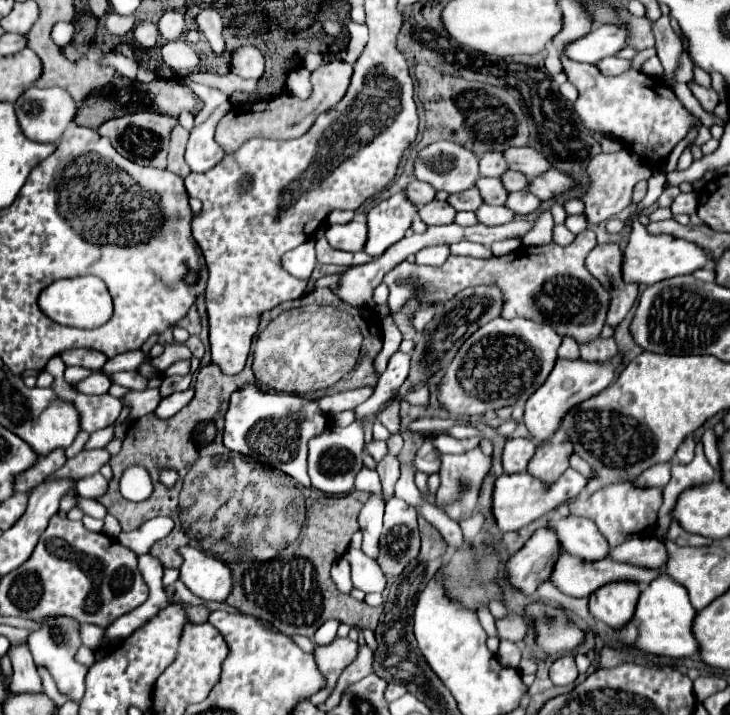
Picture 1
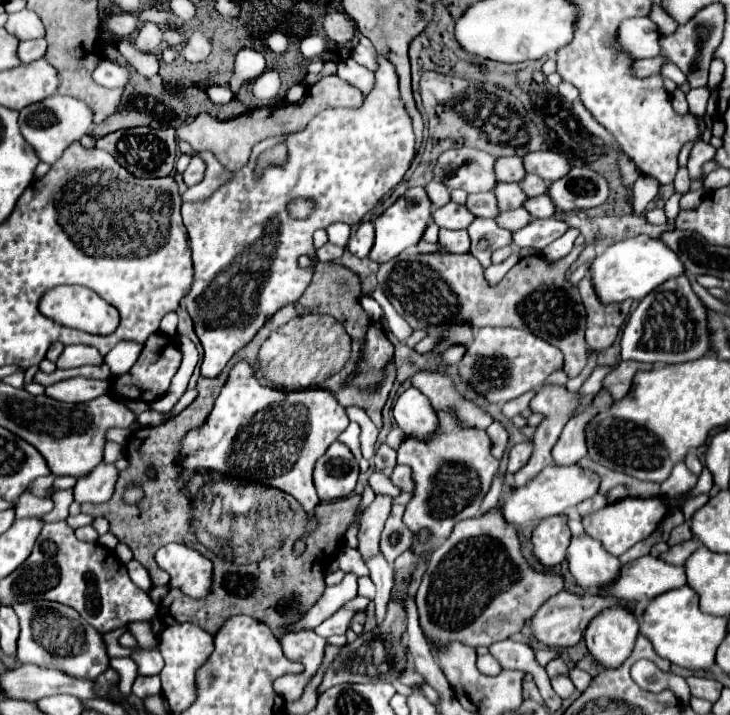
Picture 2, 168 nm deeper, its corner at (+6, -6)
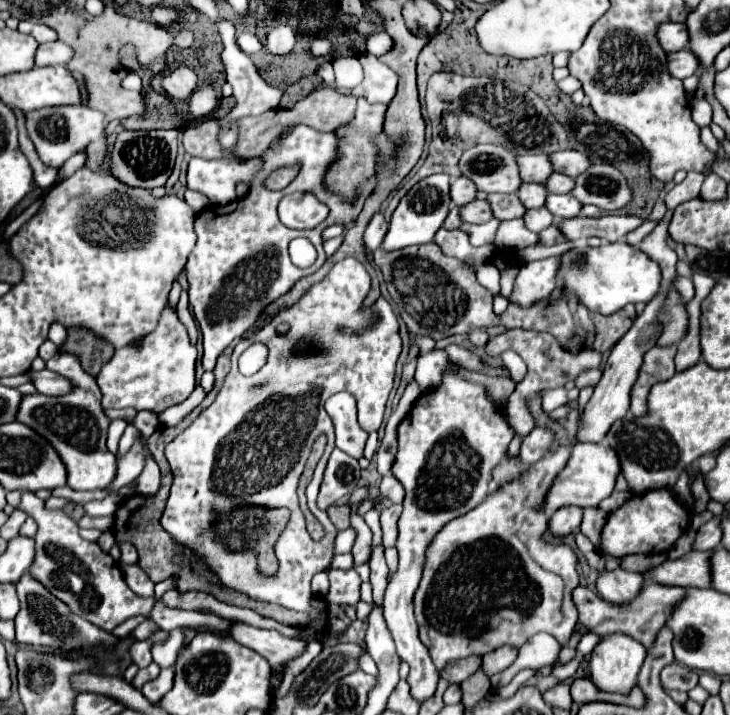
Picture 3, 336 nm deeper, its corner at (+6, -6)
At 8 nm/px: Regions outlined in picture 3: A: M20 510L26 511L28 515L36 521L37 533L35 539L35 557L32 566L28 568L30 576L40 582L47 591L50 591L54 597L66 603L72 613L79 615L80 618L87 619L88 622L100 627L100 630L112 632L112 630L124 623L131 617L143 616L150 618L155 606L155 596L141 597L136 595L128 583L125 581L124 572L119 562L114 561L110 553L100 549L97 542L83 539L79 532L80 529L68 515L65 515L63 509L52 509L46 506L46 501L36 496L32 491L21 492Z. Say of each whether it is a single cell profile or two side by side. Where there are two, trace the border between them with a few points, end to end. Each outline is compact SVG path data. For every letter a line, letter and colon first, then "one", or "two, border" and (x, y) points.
A: one

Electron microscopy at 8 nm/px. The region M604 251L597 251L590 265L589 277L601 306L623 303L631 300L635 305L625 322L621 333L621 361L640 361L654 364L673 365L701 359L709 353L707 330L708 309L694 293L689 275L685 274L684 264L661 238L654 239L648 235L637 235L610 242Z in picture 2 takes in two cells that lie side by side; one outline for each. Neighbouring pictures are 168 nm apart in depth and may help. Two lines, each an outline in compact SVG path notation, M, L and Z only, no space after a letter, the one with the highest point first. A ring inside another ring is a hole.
M637 235L606 245L610 247L606 247L602 253L601 249L597 251L588 275L601 306L623 303L627 300L635 304L656 290L656 287L662 285L664 281L685 274L681 259L662 242L661 238L654 239L648 235Z
M689 275L664 281L656 290L635 303L621 333L621 361L673 365L701 359L709 353L708 309L694 293Z

